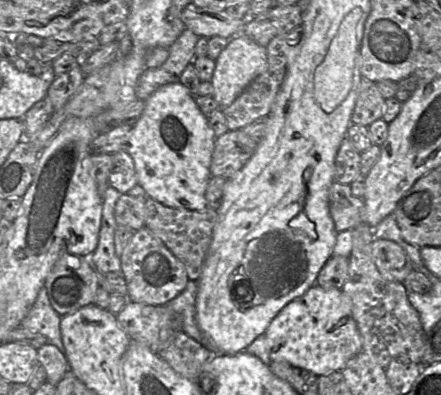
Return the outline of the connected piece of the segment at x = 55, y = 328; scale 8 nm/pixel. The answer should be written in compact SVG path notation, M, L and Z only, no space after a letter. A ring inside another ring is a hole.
M43 287L29 312L22 320L20 327L41 333L48 339L48 344L56 346L64 353L60 323L61 316L51 306L47 289Z

